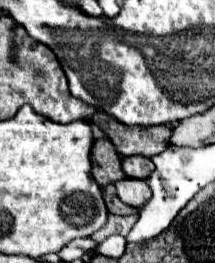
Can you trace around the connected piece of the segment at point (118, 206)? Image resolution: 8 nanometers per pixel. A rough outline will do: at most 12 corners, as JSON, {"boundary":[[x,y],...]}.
{"boundary":[[104,190],[110,214],[138,212],[124,202],[112,190]]}

